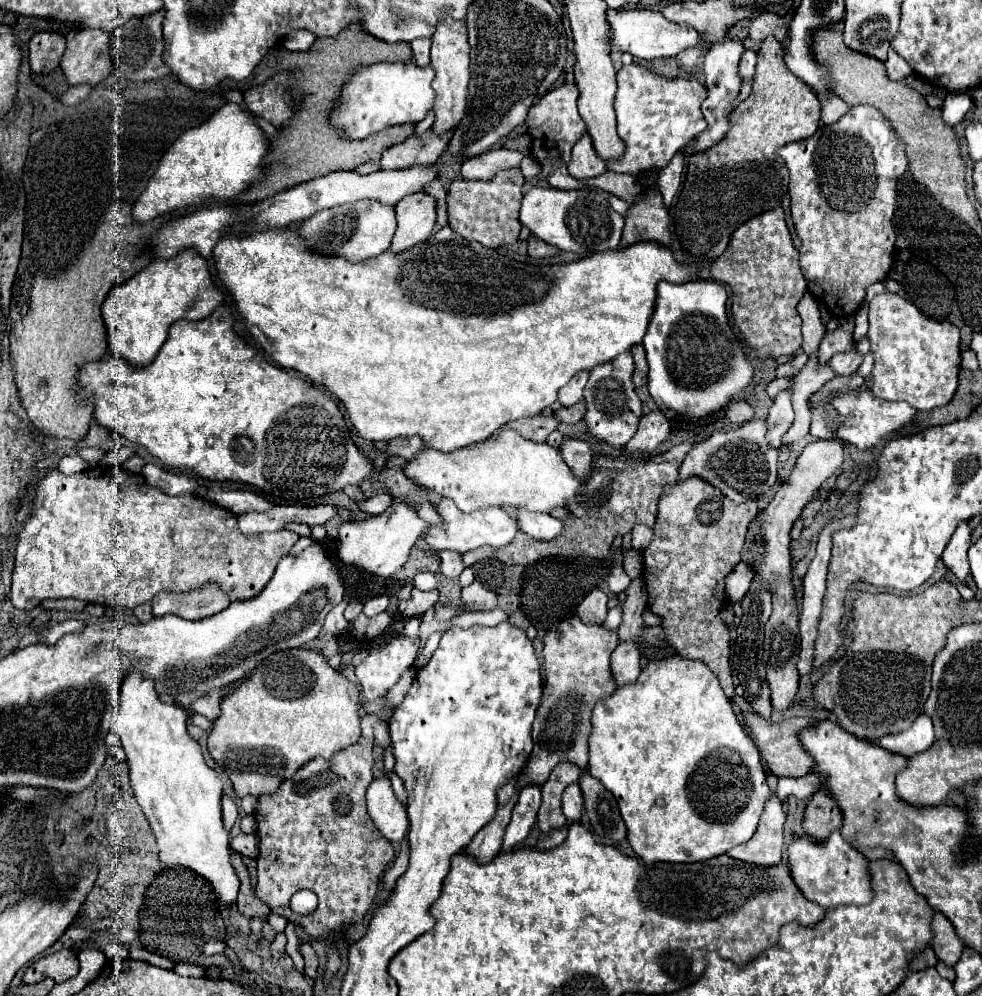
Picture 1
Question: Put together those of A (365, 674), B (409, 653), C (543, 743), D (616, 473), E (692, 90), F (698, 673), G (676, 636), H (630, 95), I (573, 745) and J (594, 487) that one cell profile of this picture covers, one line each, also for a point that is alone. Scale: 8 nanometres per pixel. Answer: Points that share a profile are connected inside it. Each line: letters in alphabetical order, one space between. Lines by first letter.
A B
C I
D J
E H
F
G

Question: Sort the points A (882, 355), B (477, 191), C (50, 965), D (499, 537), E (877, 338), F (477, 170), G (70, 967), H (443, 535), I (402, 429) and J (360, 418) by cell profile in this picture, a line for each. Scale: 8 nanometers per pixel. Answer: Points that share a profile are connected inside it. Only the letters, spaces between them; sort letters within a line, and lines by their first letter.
A E
B
C G
D H
F
I J

